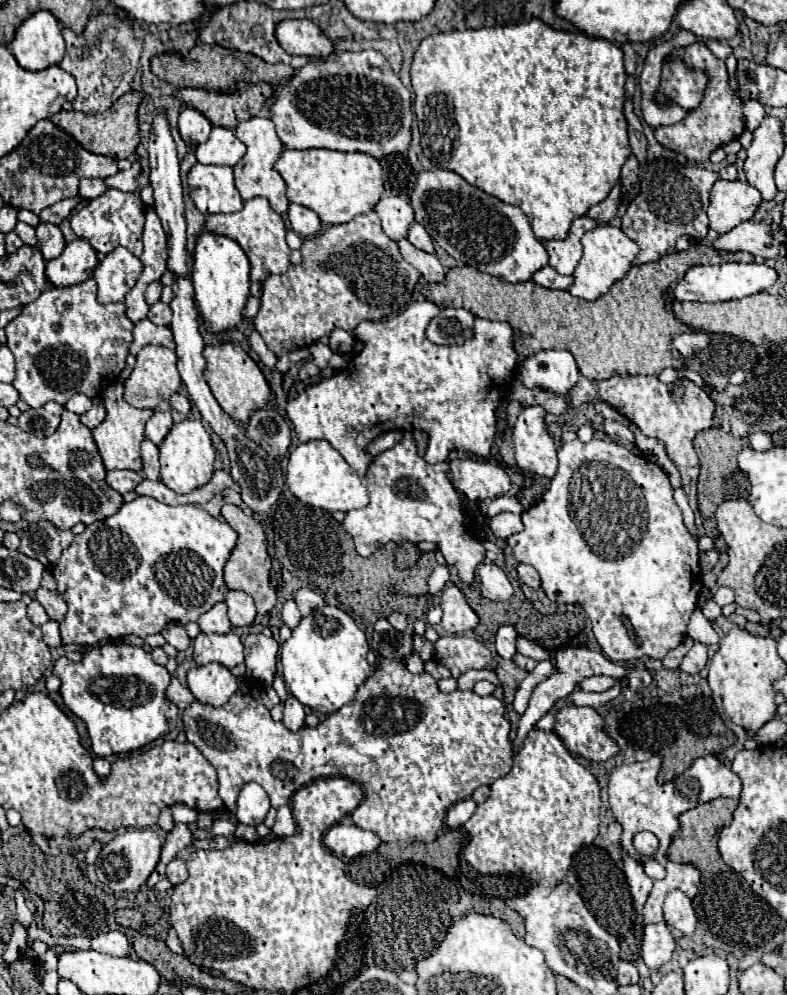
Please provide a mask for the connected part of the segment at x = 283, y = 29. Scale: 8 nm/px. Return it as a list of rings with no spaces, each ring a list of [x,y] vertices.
[[[289,19],[277,23],[275,37],[289,55],[327,57],[333,51],[331,39],[309,19]]]

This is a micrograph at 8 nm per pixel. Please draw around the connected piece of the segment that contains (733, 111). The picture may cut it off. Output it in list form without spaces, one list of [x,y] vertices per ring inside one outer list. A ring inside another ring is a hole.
[[[703,41],[693,43],[693,45],[685,47],[685,49],[677,49],[671,55],[681,57],[689,65],[709,73],[709,89],[705,91],[703,103],[693,113],[687,113],[683,121],[679,121],[675,125],[669,125],[669,127],[655,129],[655,139],[659,143],[663,143],[667,149],[671,149],[671,151],[675,151],[679,155],[685,155],[687,159],[691,159],[695,163],[705,163],[705,161],[709,161],[709,155],[717,147],[727,145],[729,141],[737,139],[743,133],[743,129],[745,129],[743,111],[741,111],[743,103],[739,101],[739,97],[735,97],[735,93],[729,87],[729,75],[727,75],[727,69],[725,69],[725,61],[717,59],[707,49],[707,45]]]

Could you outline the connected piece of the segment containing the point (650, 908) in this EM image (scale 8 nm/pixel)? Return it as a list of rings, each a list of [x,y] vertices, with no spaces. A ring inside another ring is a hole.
[[[665,879],[663,881],[657,881],[647,903],[645,903],[645,909],[643,909],[643,919],[645,923],[659,923],[663,921],[663,899],[665,899]]]

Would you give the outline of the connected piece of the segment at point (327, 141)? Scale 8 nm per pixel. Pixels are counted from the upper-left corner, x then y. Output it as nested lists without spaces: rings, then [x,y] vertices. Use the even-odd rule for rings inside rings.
[[[375,49],[341,51],[327,59],[311,61],[299,69],[285,85],[281,85],[269,99],[269,119],[277,127],[277,137],[287,149],[335,149],[359,151],[377,159],[391,153],[405,153],[411,141],[411,93],[393,73],[387,59]]]

